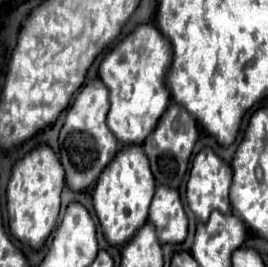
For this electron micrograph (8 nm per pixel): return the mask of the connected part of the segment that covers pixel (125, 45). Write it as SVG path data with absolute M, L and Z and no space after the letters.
M151 21L141 23L103 57L99 77L111 91L111 111L107 115L107 123L121 143L143 143L157 125L159 117L165 113L171 101L171 93L167 93L165 85L167 65L171 65L171 45L167 45L167 37L163 37Z

